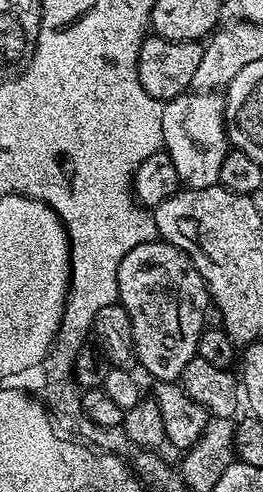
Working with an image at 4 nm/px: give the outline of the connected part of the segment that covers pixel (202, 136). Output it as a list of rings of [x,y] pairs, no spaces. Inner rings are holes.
[[[190,91],[168,101],[163,110],[163,148],[168,152],[171,162],[175,162],[175,170],[179,174],[185,188],[211,188],[221,179],[220,167],[224,158],[231,151],[230,137],[225,134],[225,97],[216,91]]]

